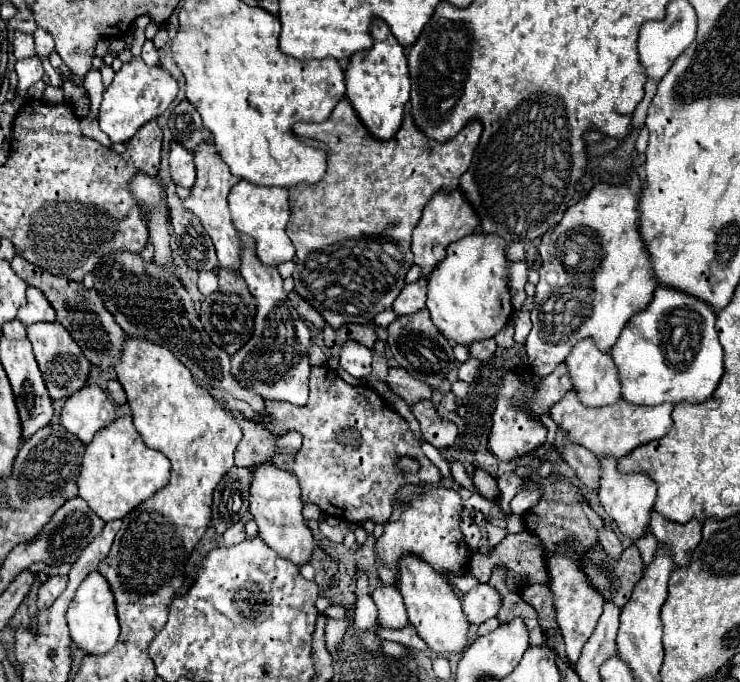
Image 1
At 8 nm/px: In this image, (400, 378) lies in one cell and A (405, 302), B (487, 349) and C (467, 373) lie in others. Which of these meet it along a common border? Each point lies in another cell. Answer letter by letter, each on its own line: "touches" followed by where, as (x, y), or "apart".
A: apart
B: apart
C: apart

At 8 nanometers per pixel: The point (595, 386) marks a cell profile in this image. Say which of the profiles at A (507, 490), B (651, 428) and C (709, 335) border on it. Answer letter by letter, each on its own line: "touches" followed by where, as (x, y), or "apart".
A: apart
B: touches (591, 406)
C: touches (618, 371)

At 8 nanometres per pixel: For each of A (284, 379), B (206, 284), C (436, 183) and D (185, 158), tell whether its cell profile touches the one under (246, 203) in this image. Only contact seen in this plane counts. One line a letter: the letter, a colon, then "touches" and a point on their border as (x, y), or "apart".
A: touches (262, 262)
B: apart
C: touches (287, 223)
D: apart

